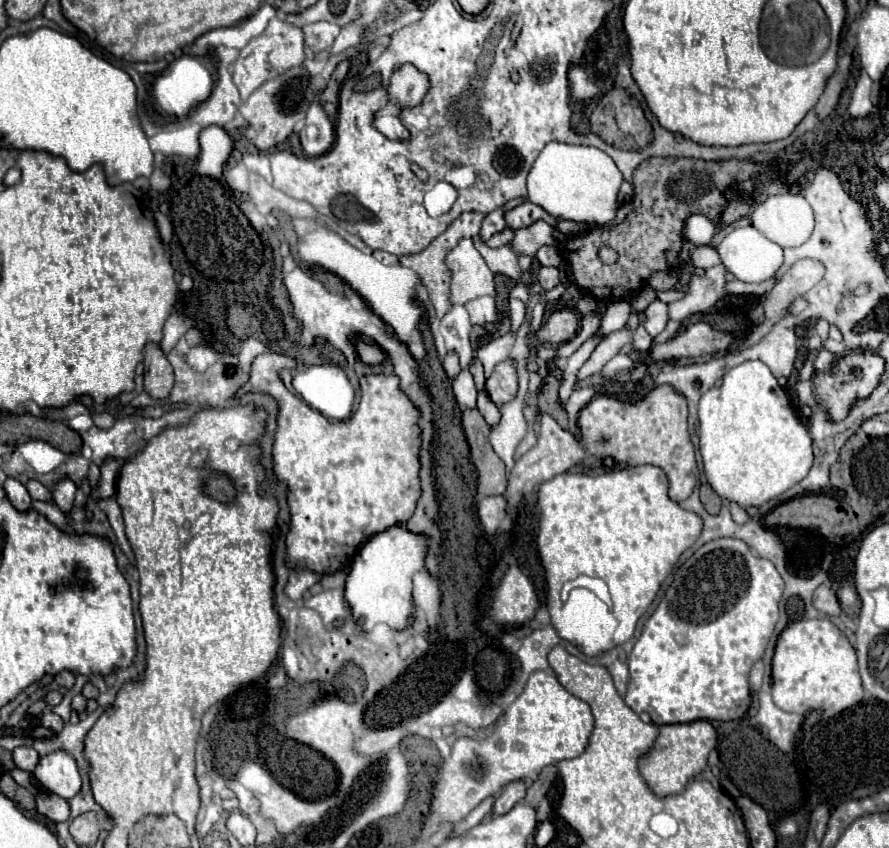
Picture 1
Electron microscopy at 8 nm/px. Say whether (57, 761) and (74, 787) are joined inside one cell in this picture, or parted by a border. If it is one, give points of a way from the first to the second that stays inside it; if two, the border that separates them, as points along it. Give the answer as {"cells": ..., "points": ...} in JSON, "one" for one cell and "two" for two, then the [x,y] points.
{"cells":"one","points":[[66,764]]}

